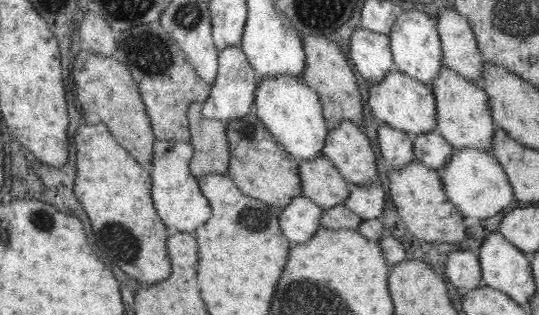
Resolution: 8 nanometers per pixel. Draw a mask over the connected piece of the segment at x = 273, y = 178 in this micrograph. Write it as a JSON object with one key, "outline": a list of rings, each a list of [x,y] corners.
{"outline":[[[254,112],[229,120],[225,136],[229,143],[229,166],[226,174],[245,196],[262,200],[281,210],[295,196],[301,195],[301,177],[297,174],[299,159],[287,152]]]}

